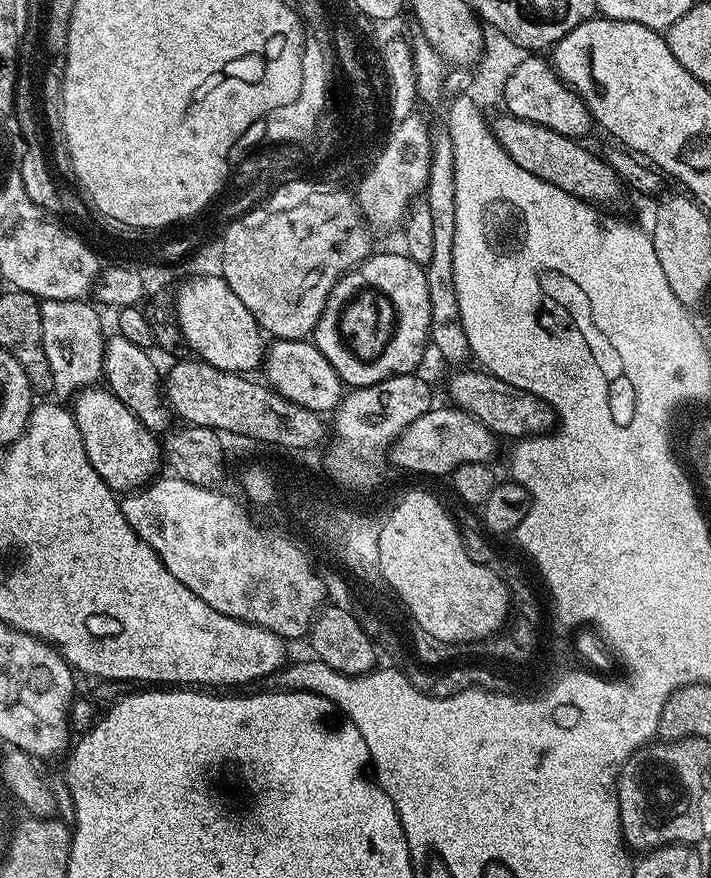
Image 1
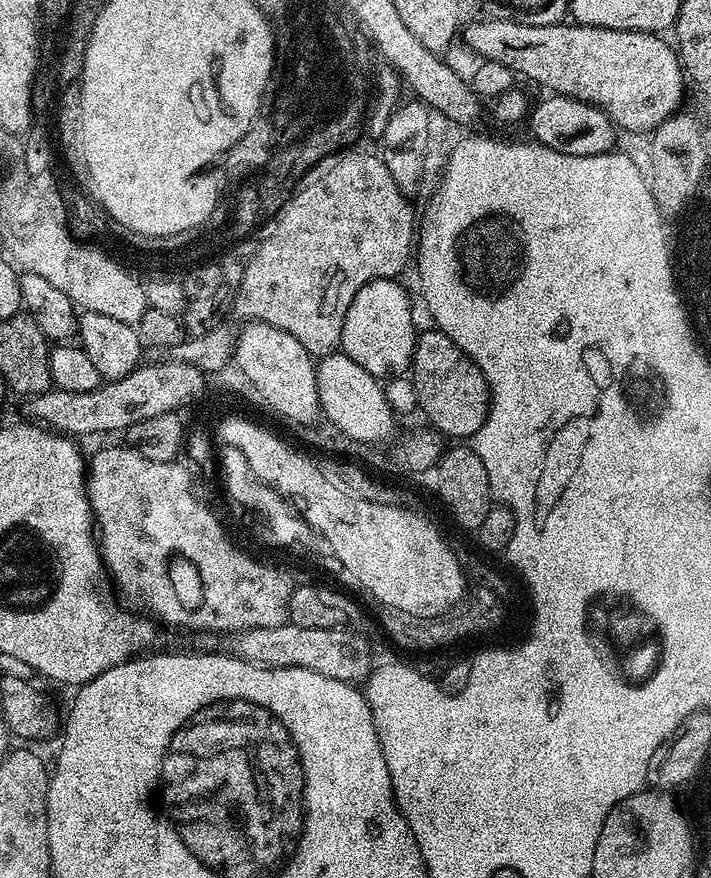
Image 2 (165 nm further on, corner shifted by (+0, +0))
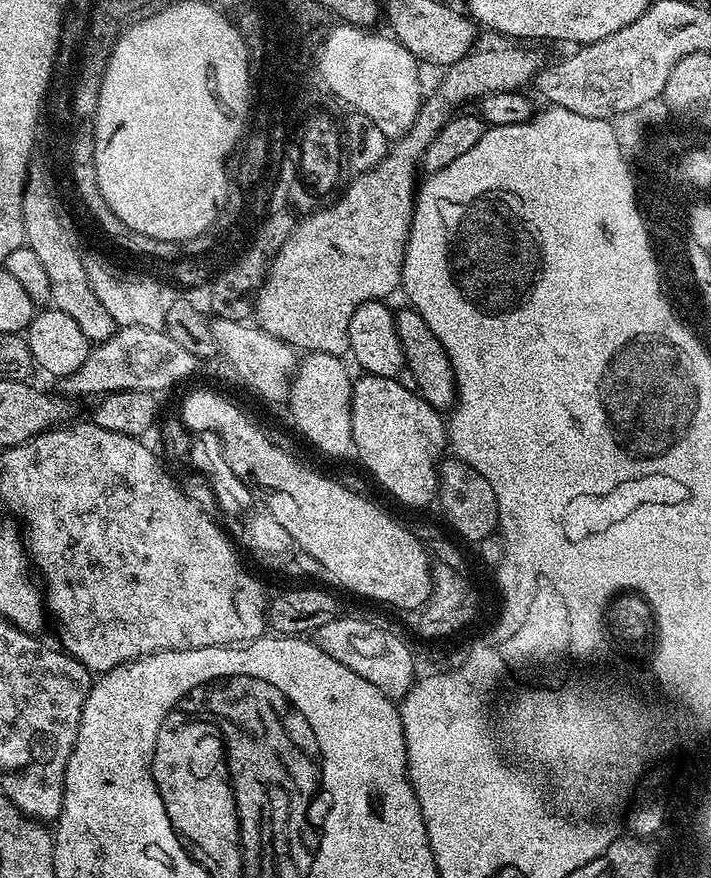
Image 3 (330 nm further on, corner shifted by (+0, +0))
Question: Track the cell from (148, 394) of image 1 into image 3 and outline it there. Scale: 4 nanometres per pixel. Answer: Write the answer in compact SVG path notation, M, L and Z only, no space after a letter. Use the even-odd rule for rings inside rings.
M40 180L25 184L24 193L28 195L27 199L22 198L24 239L26 246L34 250L34 254L38 254L38 259L50 277L51 303L56 310L74 318L75 322L78 322L79 329L91 342L110 338L116 333L118 325L109 311L98 302L90 278L86 274L87 263L76 258L72 244L69 244L68 236L65 236L64 228L60 227L60 222L56 218L56 212L53 212L52 201L44 189L44 184Z

